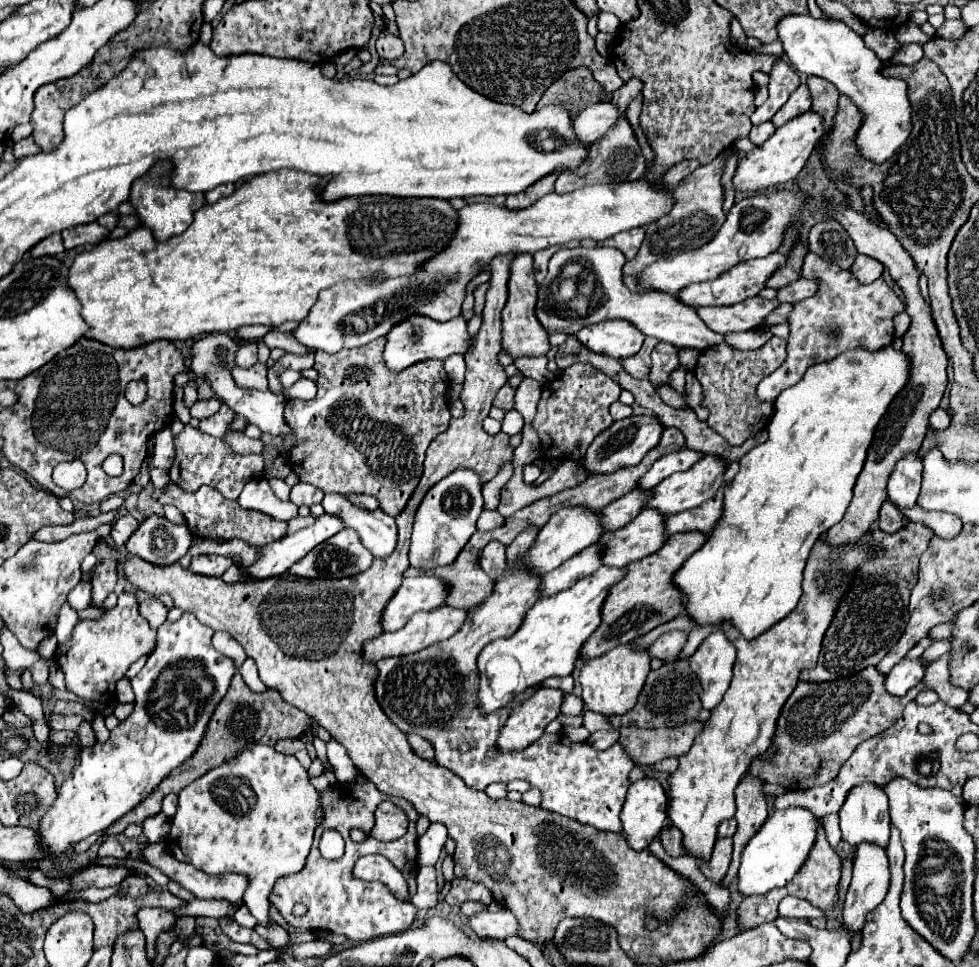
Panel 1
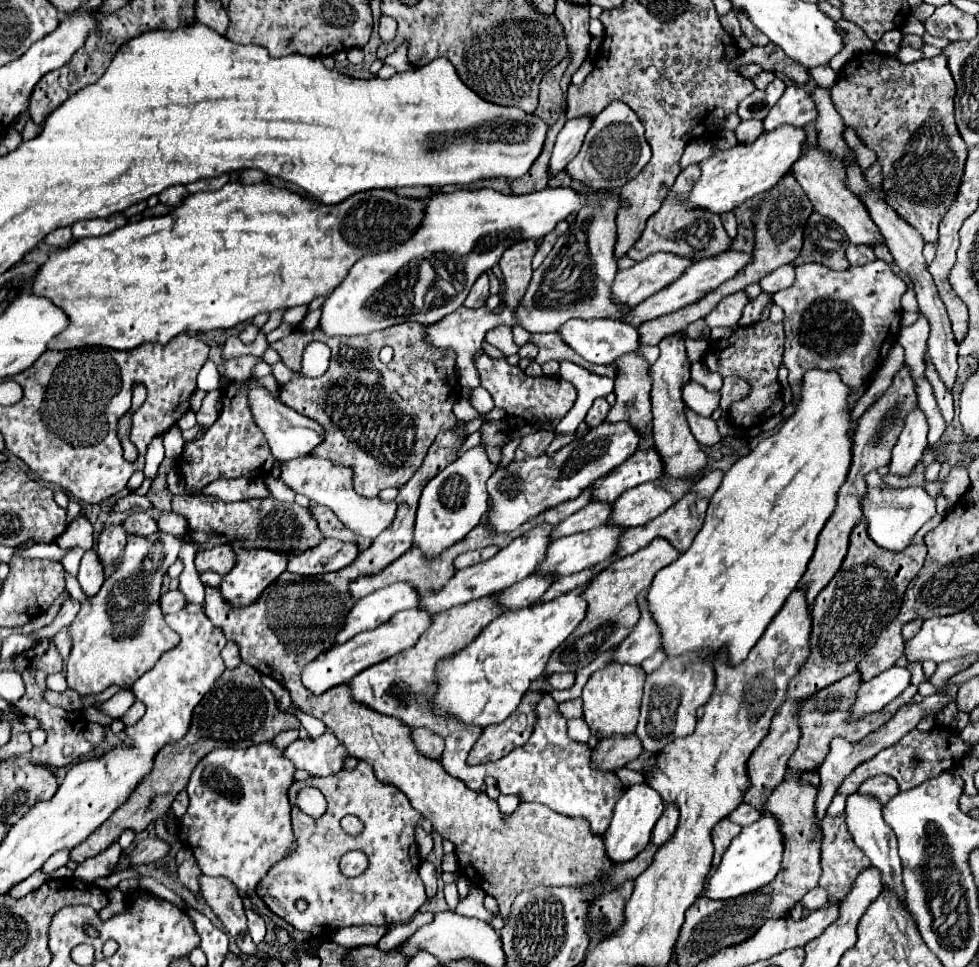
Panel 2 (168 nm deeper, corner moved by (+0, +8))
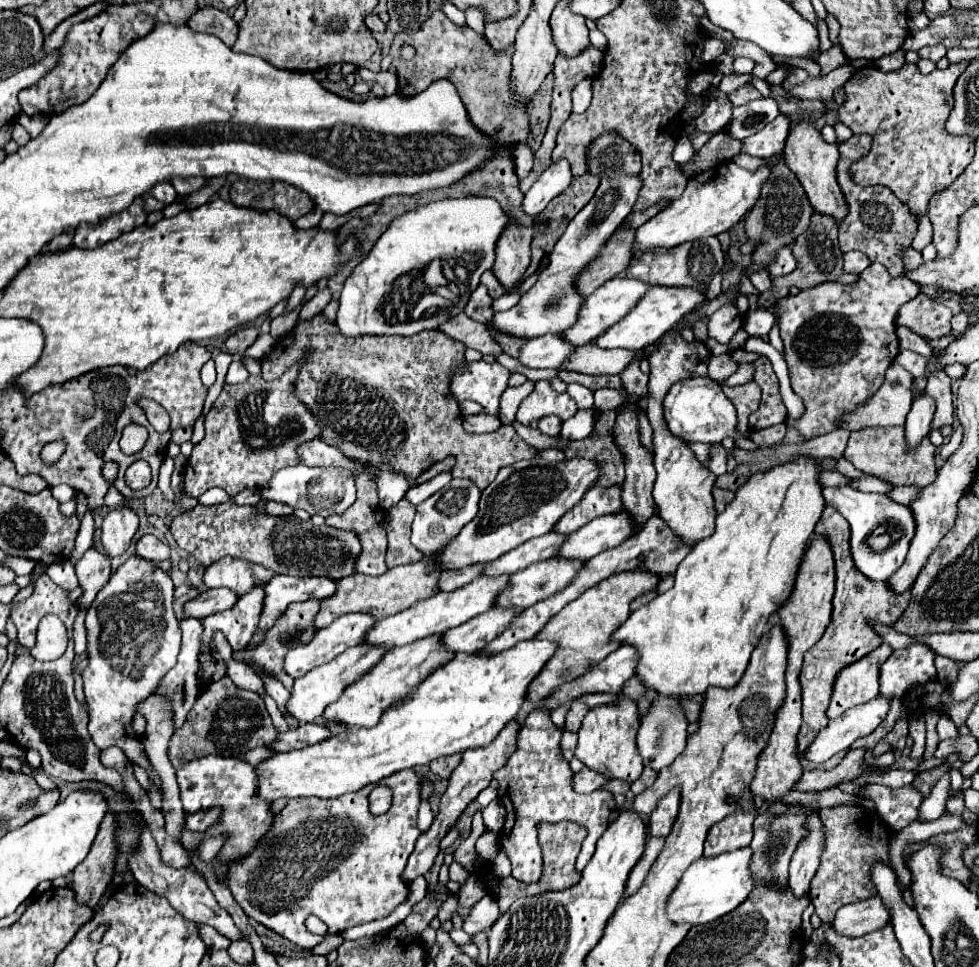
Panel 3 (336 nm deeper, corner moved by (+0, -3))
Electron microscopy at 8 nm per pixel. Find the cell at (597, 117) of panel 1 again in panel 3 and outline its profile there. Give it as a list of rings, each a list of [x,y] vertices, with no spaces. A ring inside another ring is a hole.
[[[565,159],[553,163],[541,177],[539,181],[525,193],[523,199],[523,211],[531,217],[537,217],[547,203],[557,197],[563,189],[567,189],[571,183],[571,171],[569,163]]]

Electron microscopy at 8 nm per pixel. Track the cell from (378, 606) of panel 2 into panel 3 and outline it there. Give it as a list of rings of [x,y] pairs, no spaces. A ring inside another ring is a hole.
[[[349,613],[349,615],[343,615],[339,619],[335,619],[329,627],[325,629],[319,629],[313,639],[305,645],[297,645],[293,649],[289,649],[289,653],[285,655],[285,673],[293,679],[297,677],[303,677],[307,671],[311,671],[313,667],[317,665],[323,665],[331,659],[335,659],[339,653],[343,653],[345,649],[349,647],[355,647],[363,641],[365,633],[371,629],[371,625],[375,623],[375,619],[371,615],[363,615],[363,613]]]

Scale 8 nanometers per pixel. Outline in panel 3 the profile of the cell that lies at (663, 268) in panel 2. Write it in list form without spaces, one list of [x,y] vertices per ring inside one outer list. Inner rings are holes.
[[[615,277],[615,279],[607,281],[605,285],[601,285],[597,291],[593,291],[593,293],[583,301],[583,307],[579,309],[579,319],[577,319],[577,323],[563,333],[565,341],[569,341],[573,347],[593,343],[595,337],[599,337],[599,335],[601,335],[603,331],[607,331],[613,323],[617,323],[619,319],[623,319],[623,317],[635,307],[635,303],[643,297],[643,293],[645,293],[647,289],[651,289],[647,283],[637,281],[637,279],[629,279],[629,277]]]

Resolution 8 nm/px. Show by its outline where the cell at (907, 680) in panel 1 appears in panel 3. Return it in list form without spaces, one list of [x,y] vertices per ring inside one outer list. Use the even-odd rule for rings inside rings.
[[[875,697],[865,705],[845,711],[839,719],[829,721],[827,727],[815,735],[815,741],[811,747],[807,747],[807,753],[803,753],[803,757],[813,763],[823,763],[833,755],[847,751],[855,739],[865,737],[877,729],[877,725],[885,719],[889,707],[889,699]]]

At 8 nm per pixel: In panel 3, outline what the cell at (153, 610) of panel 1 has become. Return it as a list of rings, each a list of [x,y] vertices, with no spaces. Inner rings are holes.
[[[209,589],[207,593],[201,593],[201,597],[189,601],[185,605],[185,613],[197,619],[203,619],[207,615],[231,609],[235,605],[235,599],[239,599],[239,593],[223,589]]]

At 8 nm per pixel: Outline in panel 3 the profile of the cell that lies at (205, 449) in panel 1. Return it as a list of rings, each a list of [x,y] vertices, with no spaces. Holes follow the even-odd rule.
[[[303,359],[275,381],[249,377],[239,385],[223,385],[223,391],[205,417],[205,439],[193,447],[191,457],[183,467],[187,495],[197,499],[211,487],[225,489],[229,497],[243,489],[259,491],[275,471],[287,465],[299,465],[297,447],[321,437],[321,429],[317,431],[311,409],[299,401],[293,389],[301,363]]]

